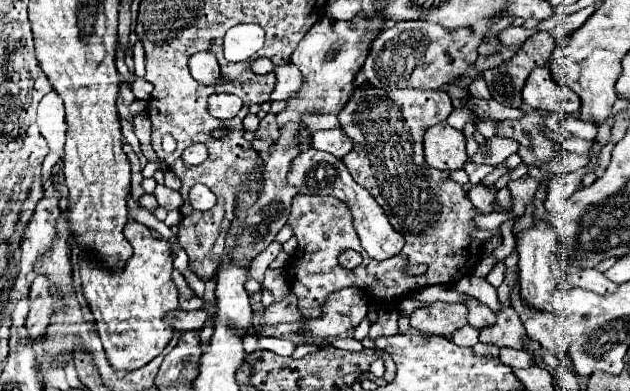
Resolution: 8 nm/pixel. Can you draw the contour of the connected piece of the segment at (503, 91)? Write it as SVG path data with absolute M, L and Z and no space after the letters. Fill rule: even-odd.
M538 31L524 41L520 51L510 61L482 71L492 99L508 107L520 107L522 87L528 73L534 67L546 65L550 61L554 47L556 43L552 35L548 31Z

